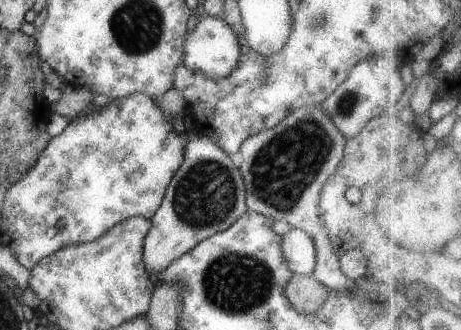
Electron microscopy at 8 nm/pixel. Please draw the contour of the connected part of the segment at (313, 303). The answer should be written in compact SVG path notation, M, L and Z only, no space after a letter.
M294 274L286 285L286 296L300 314L312 314L322 302L327 302L329 291L313 277Z

